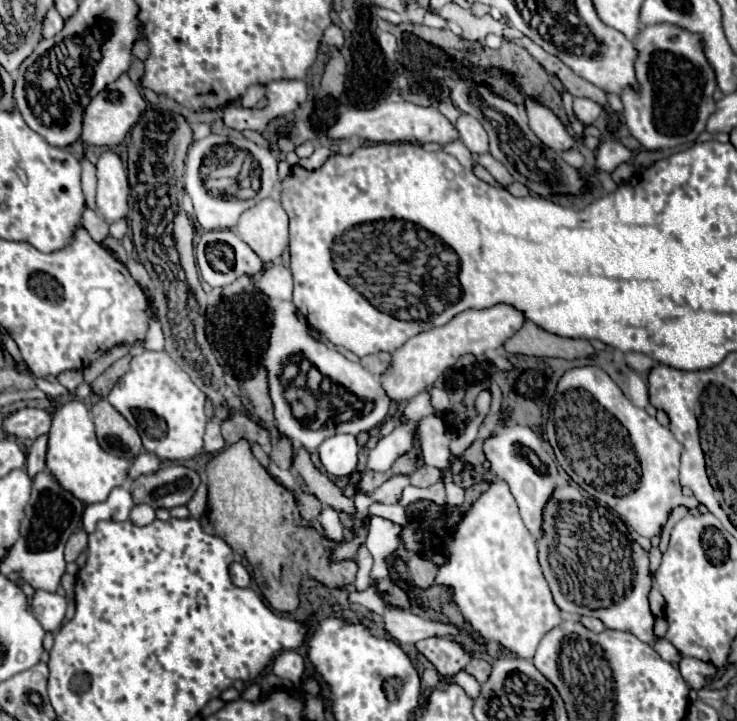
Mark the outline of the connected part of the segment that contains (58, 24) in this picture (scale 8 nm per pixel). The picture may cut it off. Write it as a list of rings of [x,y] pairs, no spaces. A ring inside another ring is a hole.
[[[50,9],[46,13],[46,19],[44,19],[44,33],[42,33],[44,39],[58,35],[62,31],[62,27],[64,27],[64,19],[58,15],[56,9]]]

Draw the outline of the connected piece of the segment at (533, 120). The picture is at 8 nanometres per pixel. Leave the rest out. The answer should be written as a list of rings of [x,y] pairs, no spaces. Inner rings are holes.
[[[528,97],[524,101],[524,109],[526,109],[530,129],[536,133],[536,137],[540,137],[540,141],[544,141],[544,145],[556,149],[558,153],[574,147],[572,135],[566,131],[564,123],[548,107]]]

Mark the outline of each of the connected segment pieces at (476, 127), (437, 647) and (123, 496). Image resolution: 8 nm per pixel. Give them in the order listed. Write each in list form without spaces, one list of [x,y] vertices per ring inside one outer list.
[[[462,113],[456,121],[456,129],[460,133],[460,139],[472,153],[476,155],[488,153],[488,135],[484,133],[484,127],[480,125],[480,121],[476,121],[472,115]]]
[[[428,637],[422,641],[416,641],[416,649],[444,677],[458,673],[472,661],[472,655],[460,643],[446,637]]]
[[[116,487],[108,495],[106,501],[86,505],[82,515],[82,527],[86,533],[92,533],[96,529],[98,521],[126,521],[130,511],[134,507],[134,501],[126,487]]]

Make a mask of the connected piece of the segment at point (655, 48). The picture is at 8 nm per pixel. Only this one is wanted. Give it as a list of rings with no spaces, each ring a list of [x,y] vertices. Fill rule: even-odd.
[[[674,25],[642,27],[636,41],[636,79],[640,91],[624,89],[624,117],[630,133],[646,149],[674,149],[694,143],[706,129],[708,117],[716,111],[712,93],[716,75],[704,57],[704,45],[696,33],[676,29]]]

